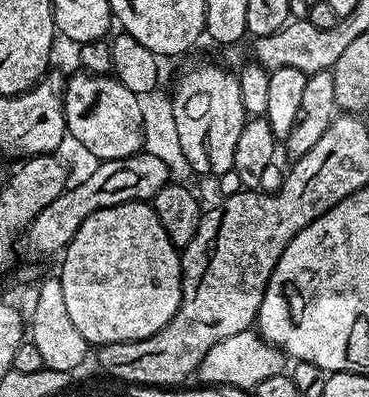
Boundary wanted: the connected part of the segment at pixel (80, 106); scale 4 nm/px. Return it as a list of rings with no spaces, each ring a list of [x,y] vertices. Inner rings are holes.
[[[76,72],[69,74],[63,94],[63,112],[65,113],[65,129],[70,139],[74,138],[93,160],[123,160],[132,154],[142,153],[145,142],[145,130],[141,125],[145,122],[145,114],[141,111],[142,99],[131,88],[123,88],[119,80],[108,74],[87,74]]]

